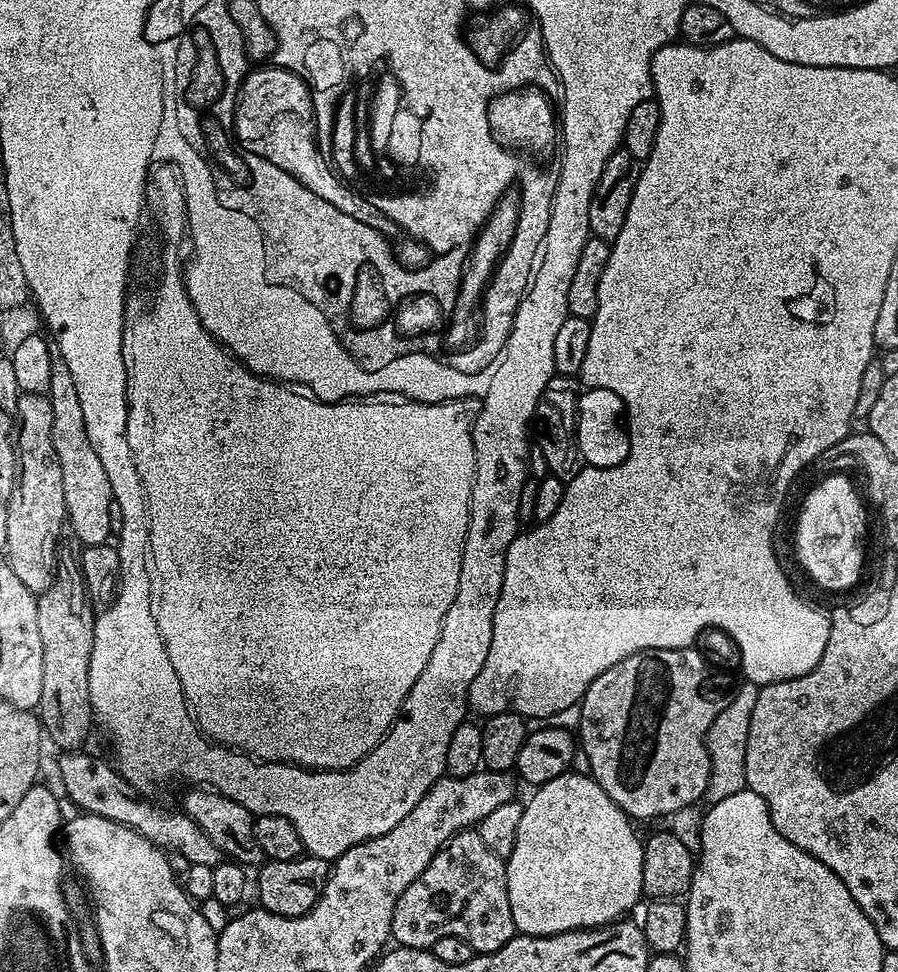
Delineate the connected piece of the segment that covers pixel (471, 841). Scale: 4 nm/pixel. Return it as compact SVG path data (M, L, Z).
M476 830L457 832L438 854L434 854L430 866L426 866L426 870L422 870L422 874L418 874L418 878L414 878L414 882L410 882L406 890L402 890L398 906L394 906L392 940L402 948L431 949L438 938L453 936L462 938L462 942L470 942L473 953L493 952L506 946L506 942L510 942L510 938L515 935L517 930L514 926L514 914L510 914L505 861L494 854L490 846L486 846Z

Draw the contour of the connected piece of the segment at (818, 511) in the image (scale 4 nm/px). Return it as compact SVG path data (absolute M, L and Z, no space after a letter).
M842 474L822 479L806 496L796 524L796 554L805 572L826 590L846 592L859 583L866 564L866 548L862 542L866 534L866 510L853 482Z

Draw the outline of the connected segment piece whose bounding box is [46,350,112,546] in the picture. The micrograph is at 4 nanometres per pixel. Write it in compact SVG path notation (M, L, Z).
M58 350L50 354L50 386L47 398L52 411L52 441L54 454L62 466L62 498L67 527L81 540L81 545L107 544L110 532L109 507L112 501L110 481L106 478L106 469L98 459L90 438L86 438L86 418L82 418L82 405L78 399L78 390L74 387L74 377Z

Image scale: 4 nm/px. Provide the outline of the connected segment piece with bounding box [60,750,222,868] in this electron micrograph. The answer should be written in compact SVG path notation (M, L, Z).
M68 750L60 760L60 784L64 792L77 804L81 813L89 816L110 818L122 826L130 826L150 842L169 853L186 858L188 865L210 866L215 868L221 863L222 853L210 838L183 811L163 812L146 800L140 800L141 793L136 787L120 775L111 763L99 760L96 756L87 756L84 750Z

